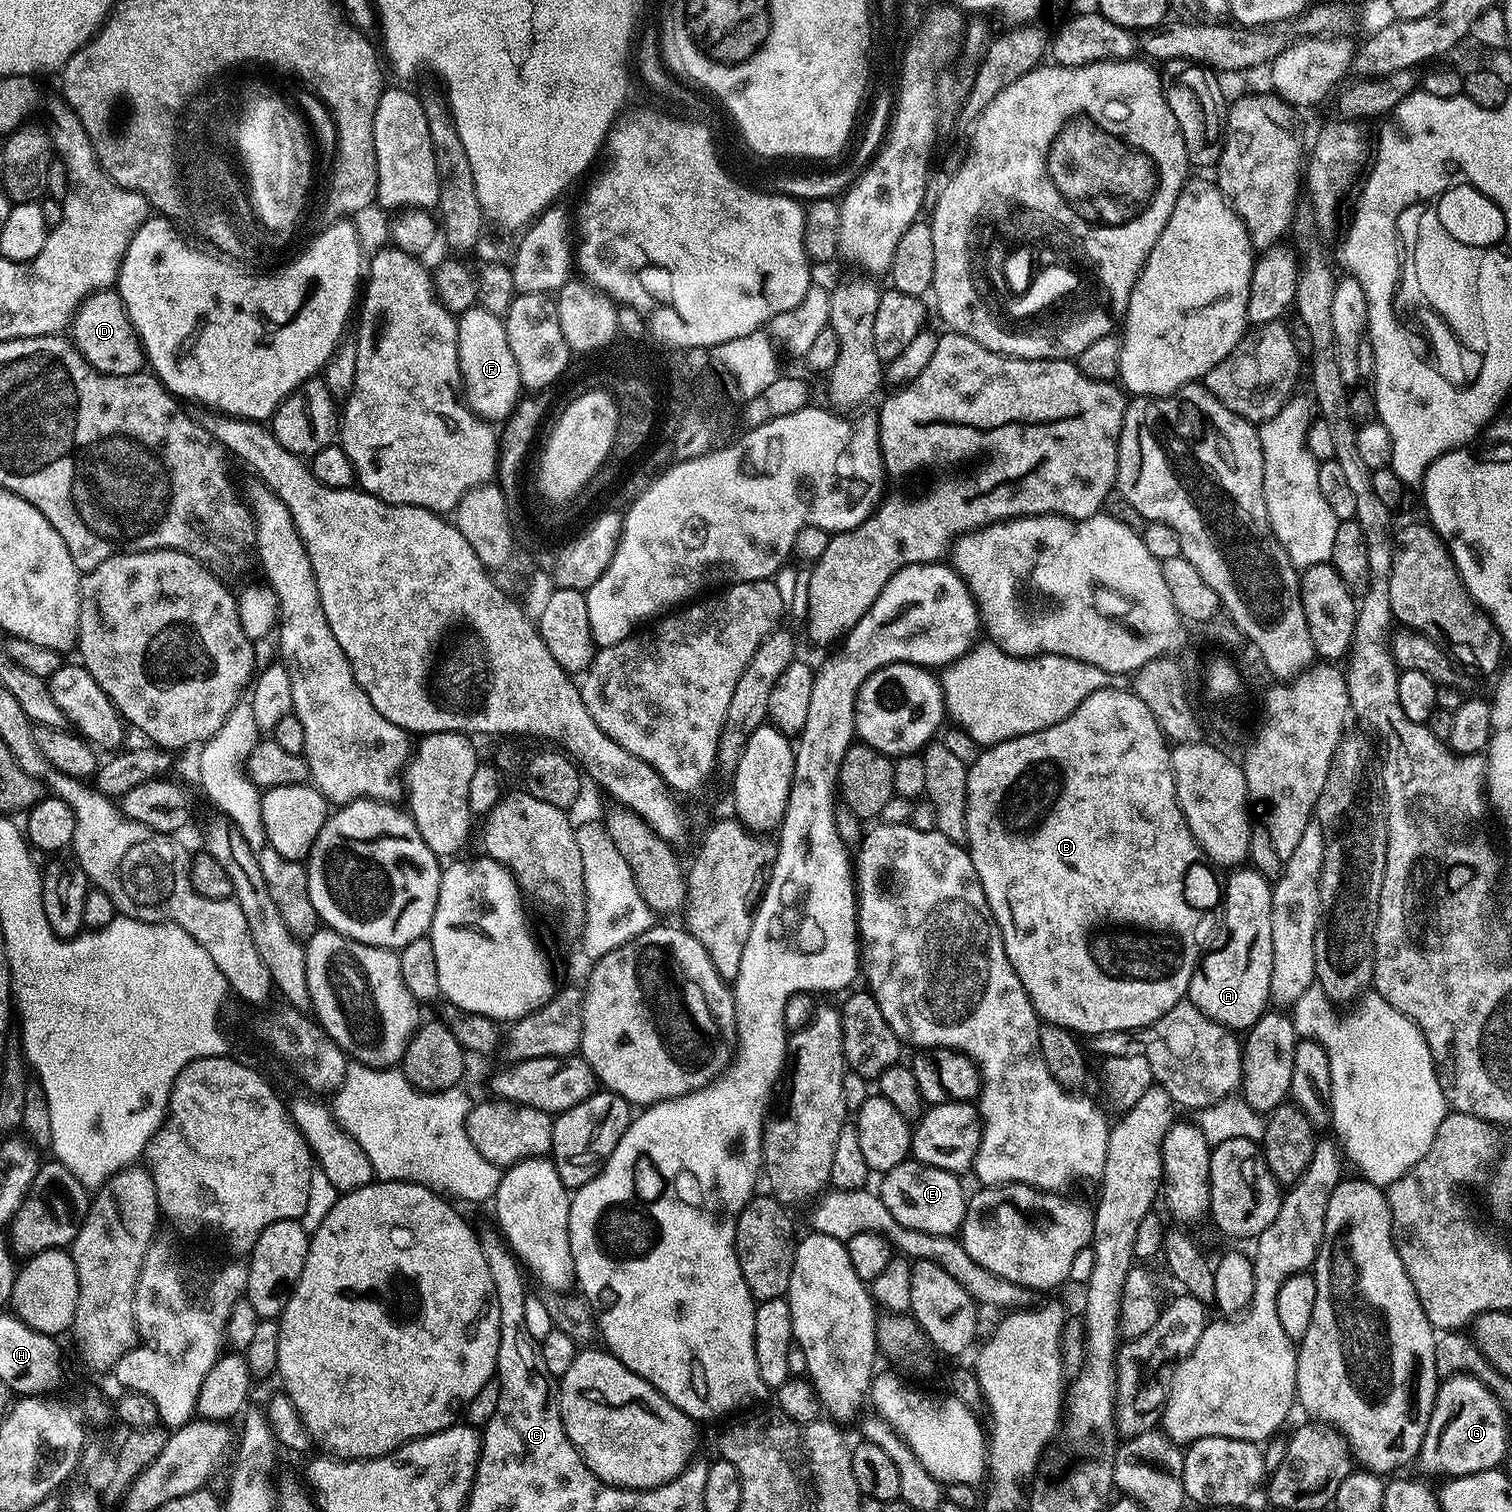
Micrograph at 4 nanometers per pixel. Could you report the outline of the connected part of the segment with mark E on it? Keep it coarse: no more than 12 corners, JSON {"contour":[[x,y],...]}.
{"contour":[[915,1158],[879,1177],[880,1200],[910,1230],[956,1236],[961,1177]]}

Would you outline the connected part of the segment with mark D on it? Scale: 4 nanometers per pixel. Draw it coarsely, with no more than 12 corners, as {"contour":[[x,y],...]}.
{"contour":[[119,291],[89,294],[70,339],[97,372],[145,371]]}

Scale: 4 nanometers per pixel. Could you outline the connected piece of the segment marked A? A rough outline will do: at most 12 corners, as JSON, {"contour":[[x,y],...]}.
{"contour":[[1251,866],[1222,895],[1221,948],[1187,1000],[1229,1030],[1270,1004],[1273,885]]}

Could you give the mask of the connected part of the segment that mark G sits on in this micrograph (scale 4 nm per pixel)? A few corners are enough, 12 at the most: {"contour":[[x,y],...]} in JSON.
{"contour":[[1469,1374],[1439,1385],[1418,1465],[1499,1469],[1504,1412]]}

